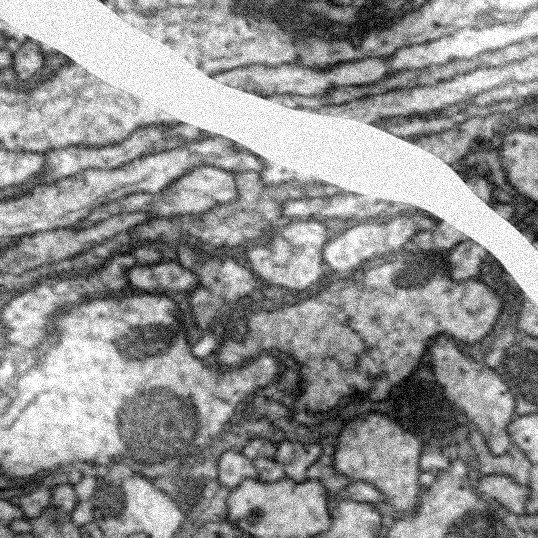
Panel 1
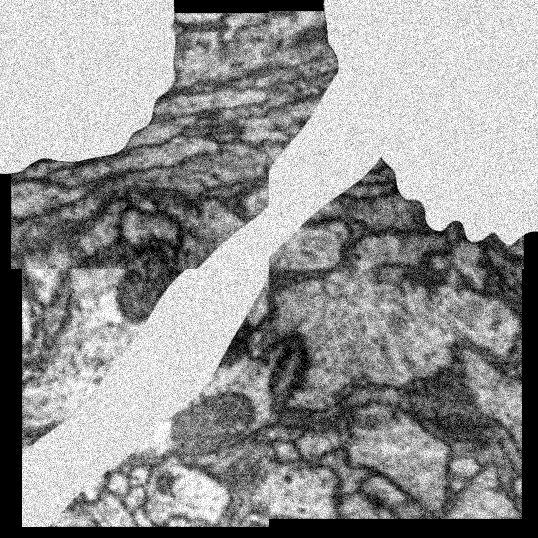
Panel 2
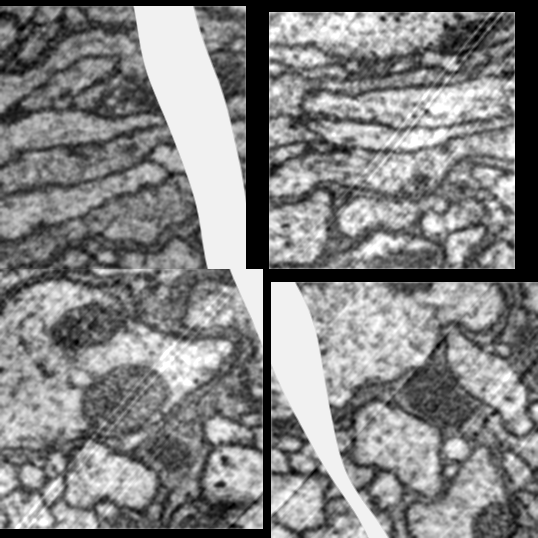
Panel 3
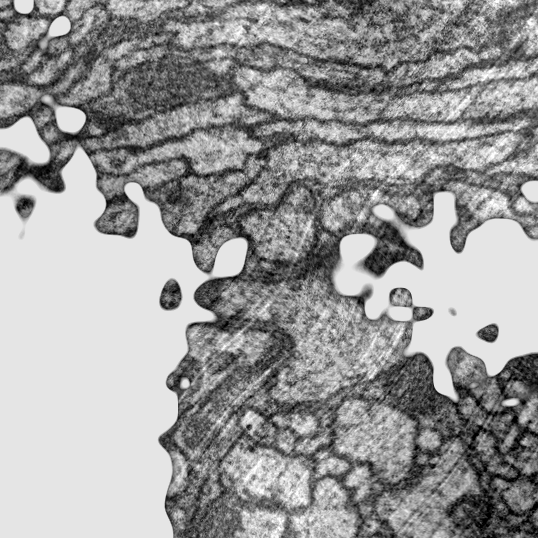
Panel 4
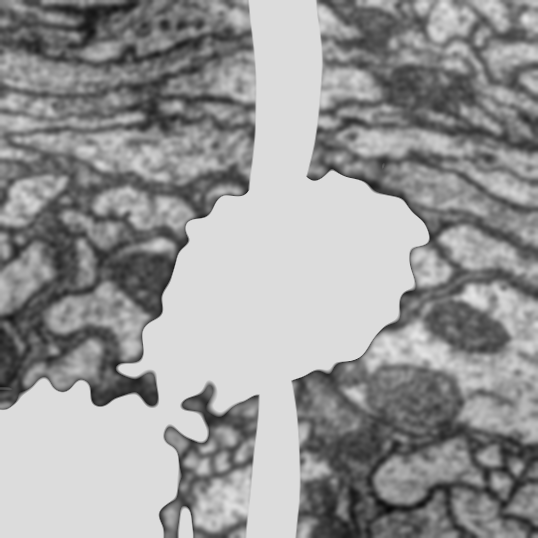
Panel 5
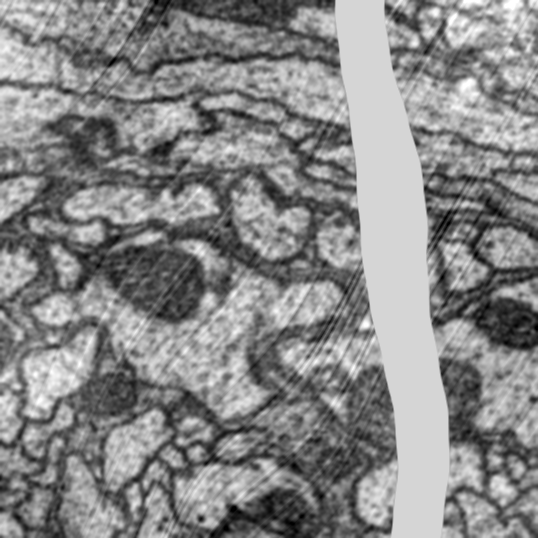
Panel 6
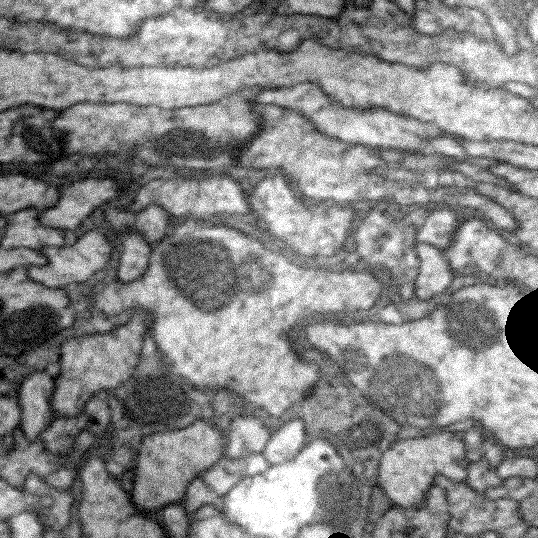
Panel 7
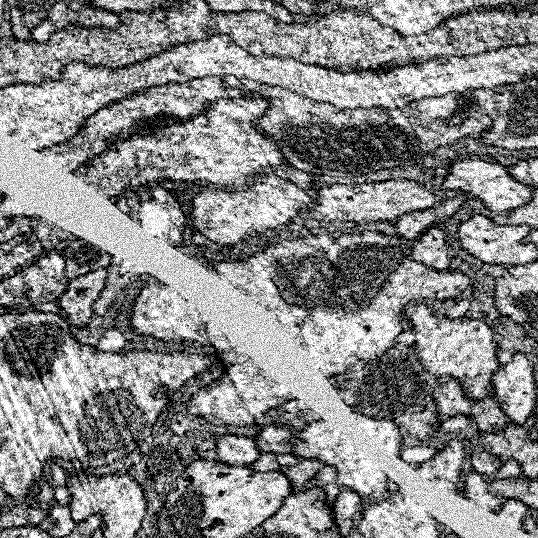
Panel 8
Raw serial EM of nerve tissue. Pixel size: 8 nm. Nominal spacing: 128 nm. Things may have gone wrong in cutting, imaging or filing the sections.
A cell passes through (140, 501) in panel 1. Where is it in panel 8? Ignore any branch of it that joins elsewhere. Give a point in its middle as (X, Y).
(123, 509)

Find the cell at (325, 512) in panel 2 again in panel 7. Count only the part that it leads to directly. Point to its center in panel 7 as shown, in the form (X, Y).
(312, 488)

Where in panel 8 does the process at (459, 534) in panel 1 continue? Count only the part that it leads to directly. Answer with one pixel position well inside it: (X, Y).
(408, 524)

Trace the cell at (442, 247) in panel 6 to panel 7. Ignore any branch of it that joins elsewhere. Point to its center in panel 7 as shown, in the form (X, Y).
(432, 279)

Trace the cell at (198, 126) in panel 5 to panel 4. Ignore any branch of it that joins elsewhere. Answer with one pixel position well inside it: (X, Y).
(332, 165)

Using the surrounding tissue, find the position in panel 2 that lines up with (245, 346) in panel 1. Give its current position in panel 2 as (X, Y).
(272, 333)

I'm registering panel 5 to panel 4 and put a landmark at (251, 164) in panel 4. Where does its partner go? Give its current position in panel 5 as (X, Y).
(320, 151)

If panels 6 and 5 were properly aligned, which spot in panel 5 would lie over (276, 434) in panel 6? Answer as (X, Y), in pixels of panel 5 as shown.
(318, 425)

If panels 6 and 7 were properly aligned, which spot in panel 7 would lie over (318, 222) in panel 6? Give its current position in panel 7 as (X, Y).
(347, 223)

